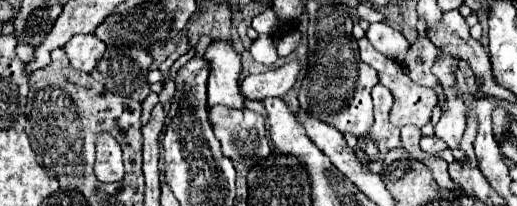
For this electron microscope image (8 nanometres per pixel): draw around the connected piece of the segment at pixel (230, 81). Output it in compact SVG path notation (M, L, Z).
M213 42L205 50L205 58L209 60L209 82L207 82L207 104L225 106L231 110L245 108L245 98L241 98L239 90L239 72L241 58L231 48L229 42Z

